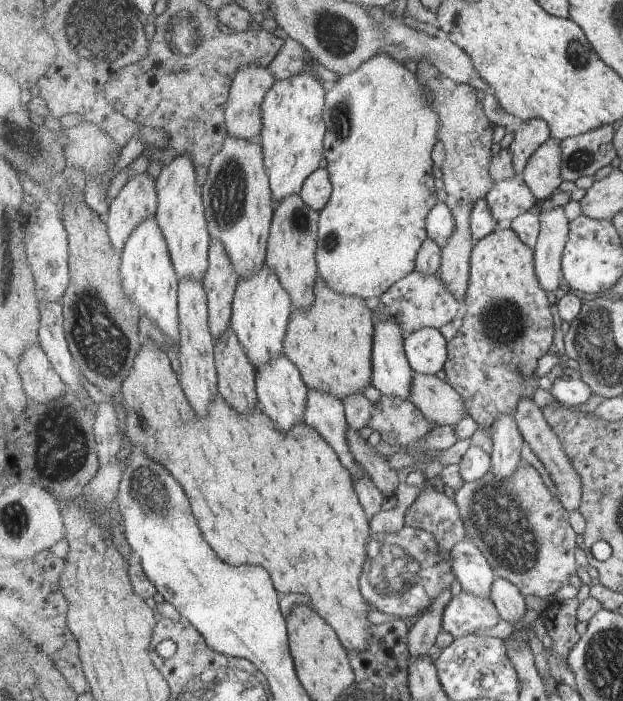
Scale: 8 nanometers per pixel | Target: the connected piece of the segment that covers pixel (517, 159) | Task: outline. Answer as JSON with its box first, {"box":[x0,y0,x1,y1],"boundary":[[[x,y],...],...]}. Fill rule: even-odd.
{"box":[509,118,552,177],"boundary":[[[541,118],[523,121],[515,131],[514,139],[509,146],[513,151],[515,172],[521,177],[524,175],[529,160],[533,154],[552,138],[551,126]]]}

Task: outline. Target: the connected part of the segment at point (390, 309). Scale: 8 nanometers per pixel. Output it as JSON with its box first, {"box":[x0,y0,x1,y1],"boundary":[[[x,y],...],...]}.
{"box":[373,269,464,339],"boundary":[[[415,269],[409,276],[396,282],[379,300],[373,303],[374,322],[379,318],[393,318],[401,324],[405,339],[415,330],[423,328],[443,328],[453,322],[455,316],[463,313],[464,305],[447,290],[441,276],[427,276]]]}

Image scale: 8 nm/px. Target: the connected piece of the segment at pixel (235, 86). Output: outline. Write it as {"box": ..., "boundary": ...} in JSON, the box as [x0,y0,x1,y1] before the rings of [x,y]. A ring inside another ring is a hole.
{"box":[227,64,276,142],"boundary":[[[261,64],[241,66],[231,82],[231,94],[227,100],[227,128],[231,136],[247,142],[260,141],[263,130],[262,106],[265,97],[276,83],[274,71]]]}

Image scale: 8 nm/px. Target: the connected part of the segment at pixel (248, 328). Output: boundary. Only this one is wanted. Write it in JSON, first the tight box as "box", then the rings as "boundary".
{"box":[231,264,293,372],"boundary":[[[263,264],[263,268],[255,276],[241,278],[239,281],[234,296],[231,327],[238,335],[239,341],[246,347],[257,372],[261,366],[275,361],[275,358],[284,352],[284,340],[293,310],[290,292],[283,286],[279,276],[269,264]]]}

